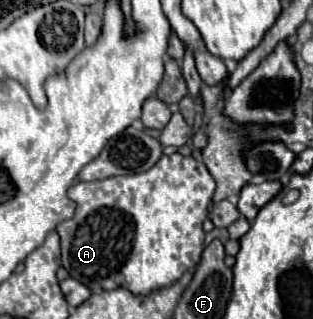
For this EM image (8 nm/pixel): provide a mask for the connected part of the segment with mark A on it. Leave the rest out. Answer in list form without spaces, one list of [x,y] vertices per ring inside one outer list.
[[[178,152],[162,156],[148,172],[136,176],[114,176],[96,184],[78,182],[68,190],[78,204],[76,214],[56,228],[62,240],[62,266],[92,292],[122,286],[132,294],[150,294],[170,286],[200,262],[202,222],[214,188],[206,164]]]

